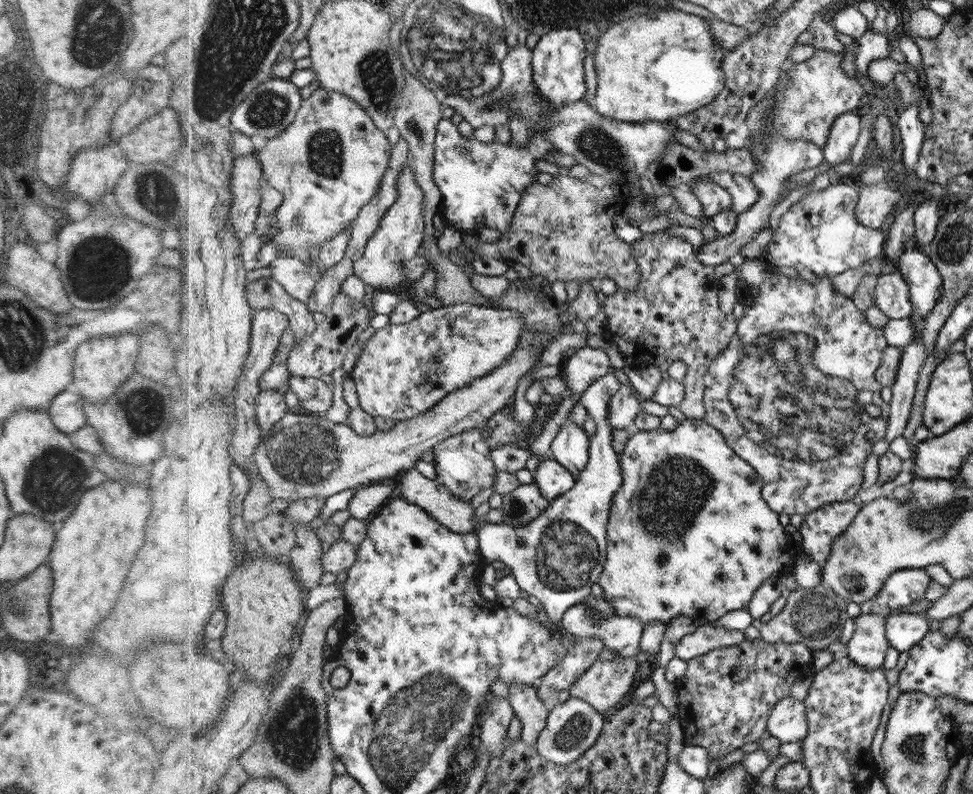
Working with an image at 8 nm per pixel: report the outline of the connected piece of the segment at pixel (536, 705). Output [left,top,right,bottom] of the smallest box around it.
[508,682,549,744]

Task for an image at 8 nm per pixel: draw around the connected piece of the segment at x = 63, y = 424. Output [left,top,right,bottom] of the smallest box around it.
[48,390,87,435]

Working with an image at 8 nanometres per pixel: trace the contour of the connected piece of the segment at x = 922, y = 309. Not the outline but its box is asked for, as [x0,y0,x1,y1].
[894,240,943,318]

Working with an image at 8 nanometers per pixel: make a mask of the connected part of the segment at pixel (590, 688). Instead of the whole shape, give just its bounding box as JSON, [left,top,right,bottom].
[569,656,638,713]

